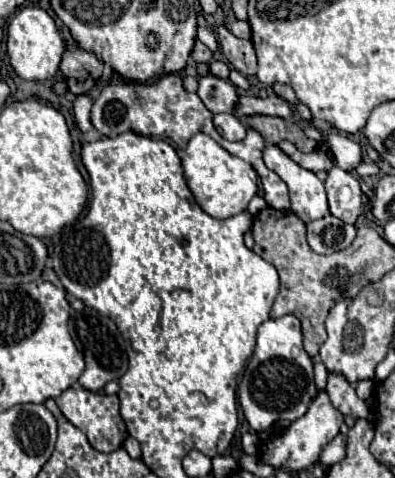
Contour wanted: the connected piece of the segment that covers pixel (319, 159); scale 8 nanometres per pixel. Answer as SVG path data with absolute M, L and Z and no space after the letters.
M280 142L278 148L288 154L298 166L310 170L310 172L320 172L320 170L330 170L334 166L334 160L328 158L328 152L310 152L310 154L302 154L296 150L296 146L292 146L292 142Z

